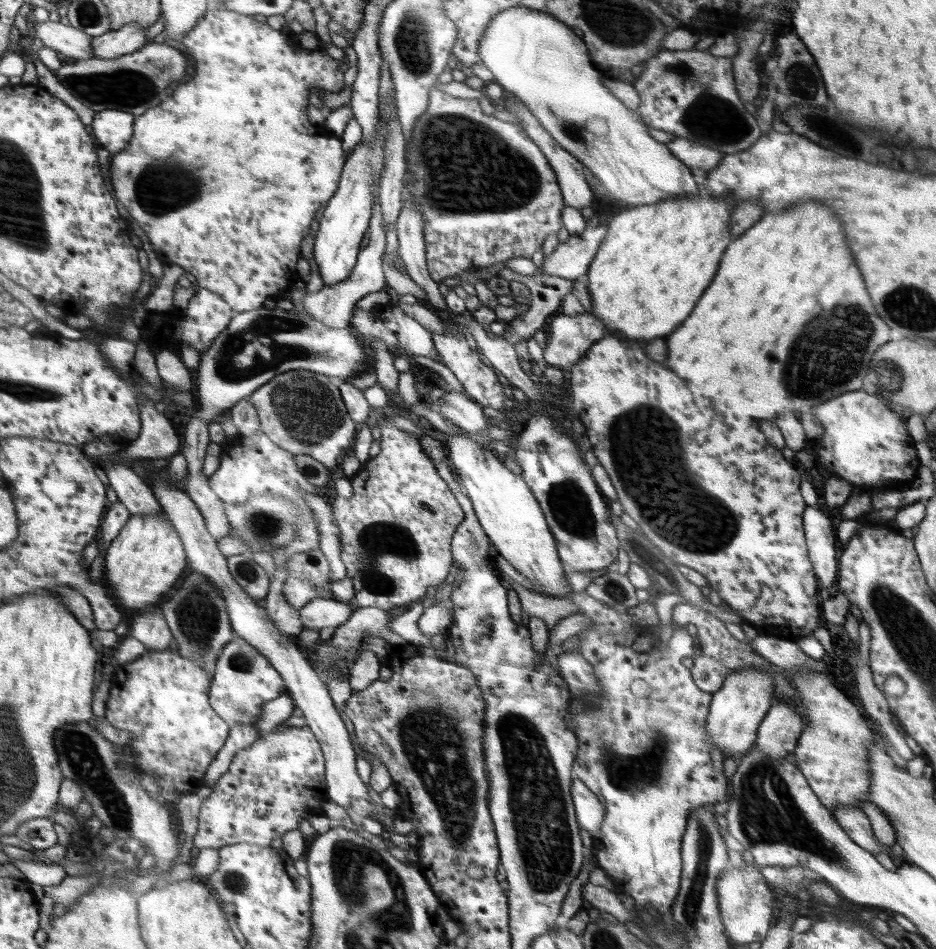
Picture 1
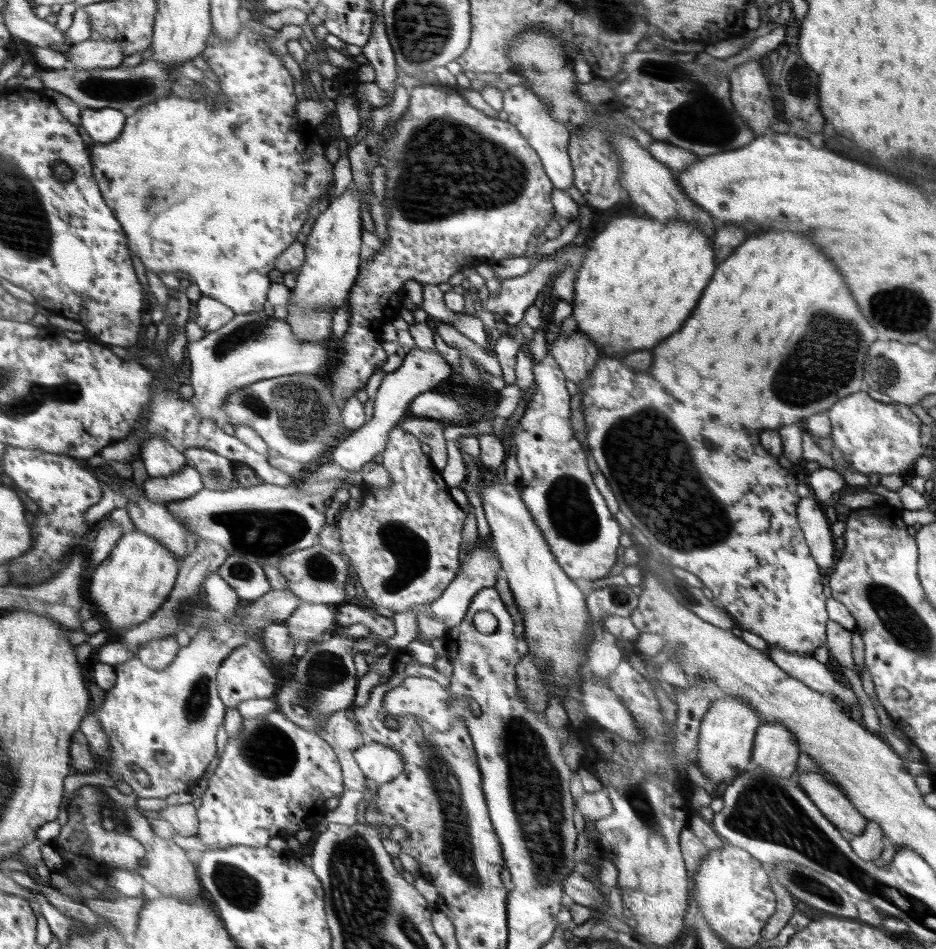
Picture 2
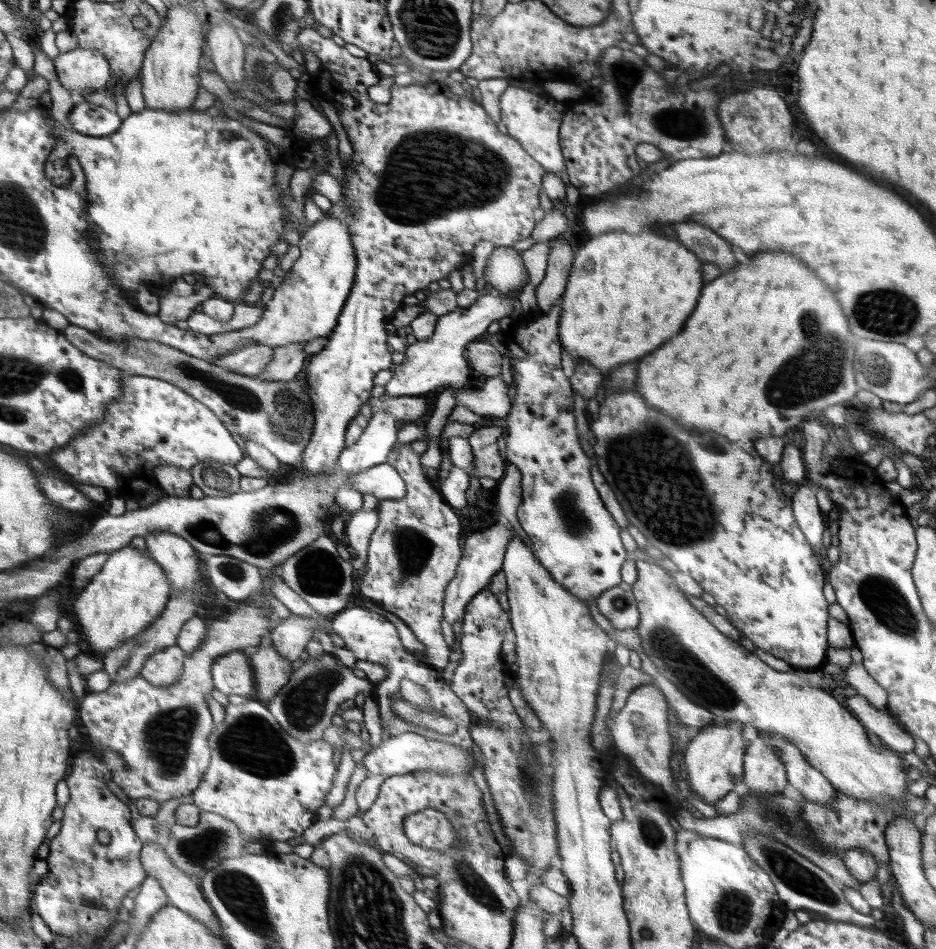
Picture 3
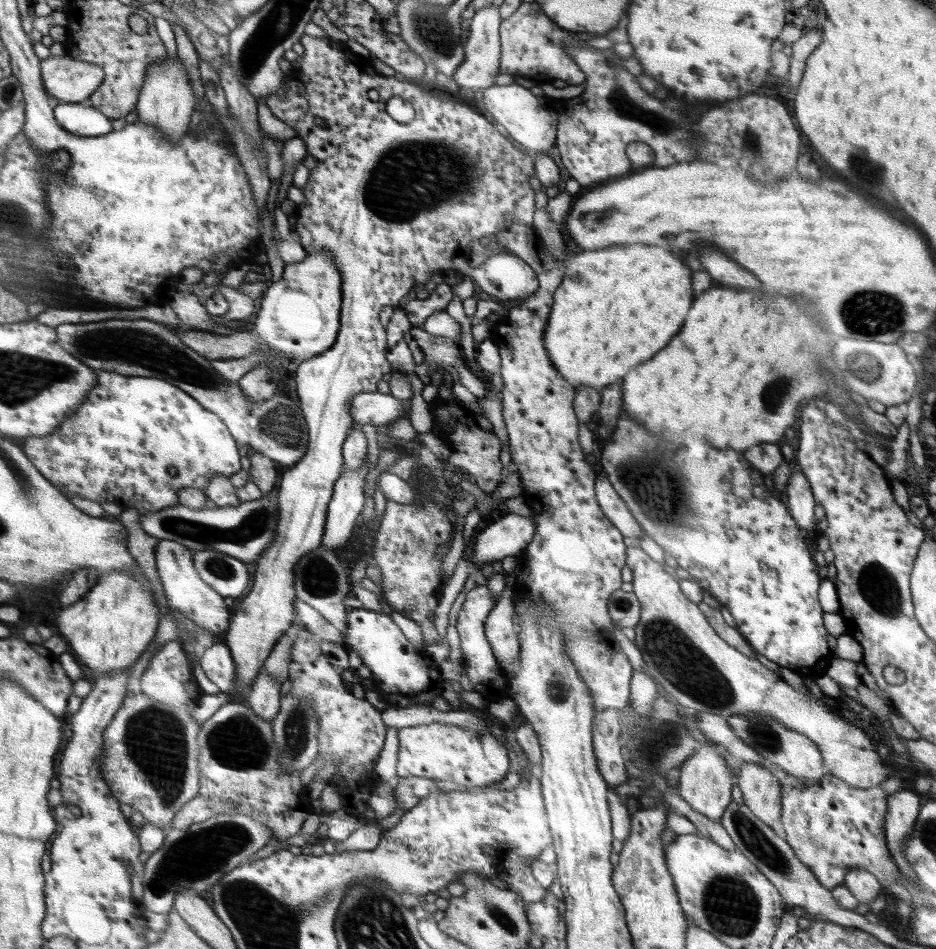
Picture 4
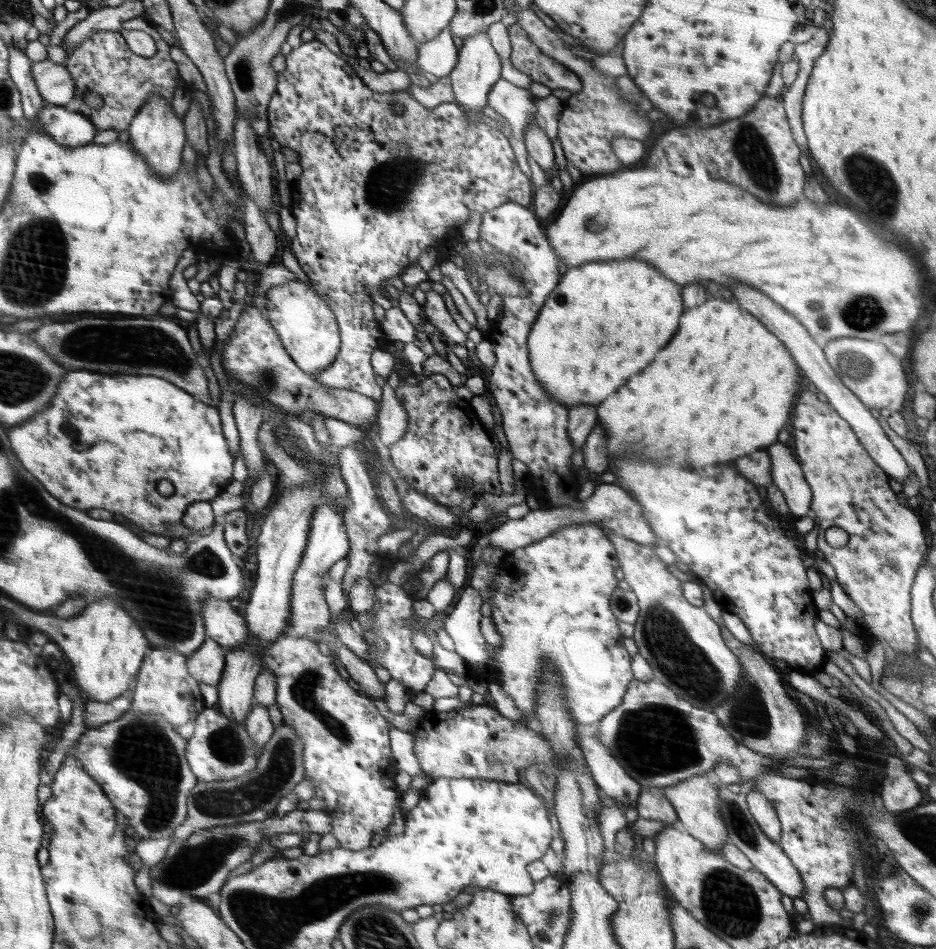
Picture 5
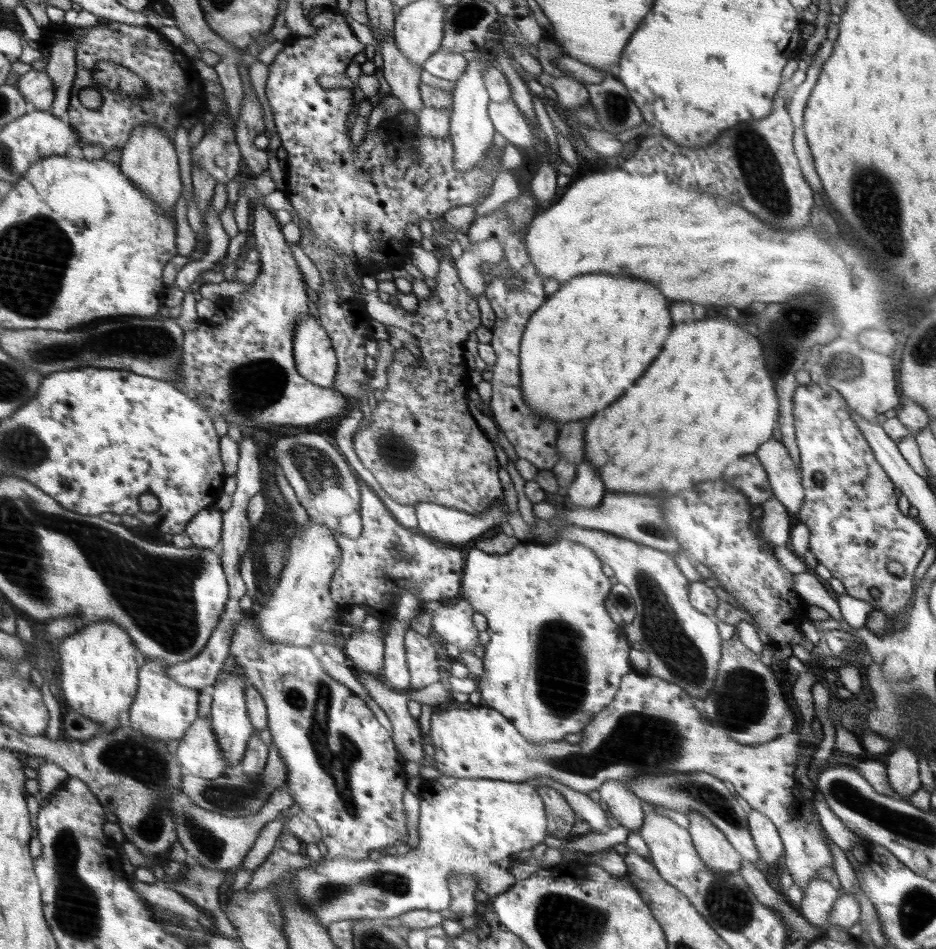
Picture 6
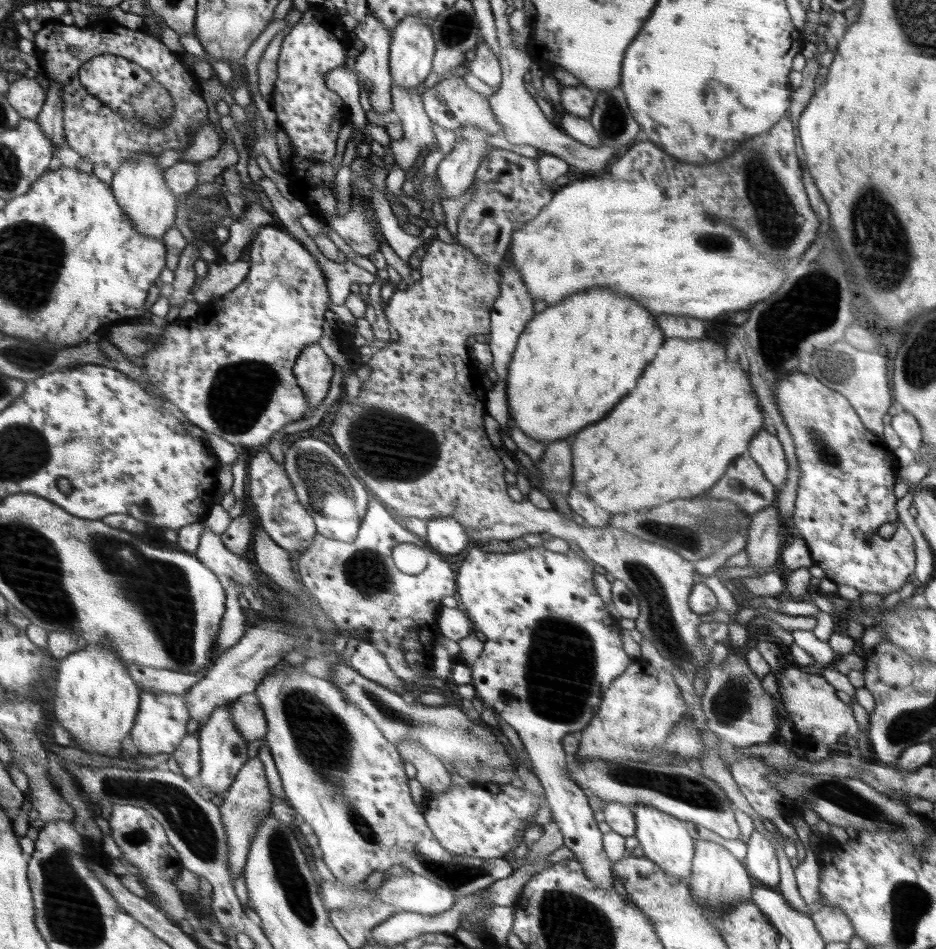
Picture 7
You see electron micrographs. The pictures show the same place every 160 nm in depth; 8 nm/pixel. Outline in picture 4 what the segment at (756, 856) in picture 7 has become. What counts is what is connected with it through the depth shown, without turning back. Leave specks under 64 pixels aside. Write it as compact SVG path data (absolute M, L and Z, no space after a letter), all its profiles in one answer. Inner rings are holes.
M766 762L742 763L739 777L736 778L736 785L741 788L743 802L753 812L753 815L771 827L774 822L778 822L782 815L781 784L780 776L772 775L764 767L764 764Z

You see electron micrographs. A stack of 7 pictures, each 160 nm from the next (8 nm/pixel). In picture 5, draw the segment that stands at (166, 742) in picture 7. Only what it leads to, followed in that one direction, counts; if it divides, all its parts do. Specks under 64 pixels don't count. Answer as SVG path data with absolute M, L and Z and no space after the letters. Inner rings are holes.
M151 648L144 658L136 677L136 689L132 694L129 710L136 714L155 714L166 718L172 726L182 726L194 720L204 710L204 700L198 688L198 679L189 671L186 655L171 648Z

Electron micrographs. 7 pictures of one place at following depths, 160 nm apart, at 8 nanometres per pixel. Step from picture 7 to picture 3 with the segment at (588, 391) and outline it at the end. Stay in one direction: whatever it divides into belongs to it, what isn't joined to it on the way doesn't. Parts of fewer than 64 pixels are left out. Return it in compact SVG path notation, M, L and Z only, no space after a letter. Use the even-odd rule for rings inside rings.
M616 230L586 240L586 244L580 242L576 245L573 265L562 296L560 327L564 330L560 329L560 338L564 338L564 350L570 354L573 362L588 360L598 370L608 372L656 350L682 330L678 326L684 326L702 290L702 264L676 240L668 240L666 236L658 236L654 232L640 232L638 236L632 236Z

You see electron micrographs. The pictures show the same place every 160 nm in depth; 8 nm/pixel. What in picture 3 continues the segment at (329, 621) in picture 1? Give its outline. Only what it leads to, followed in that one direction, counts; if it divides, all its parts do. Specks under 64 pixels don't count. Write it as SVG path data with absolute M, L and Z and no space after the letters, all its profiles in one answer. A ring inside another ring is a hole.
M292 614L283 619L280 626L271 630L267 640L284 658L291 662L302 660L306 644L314 638L313 633L317 626L323 623L324 621Z

